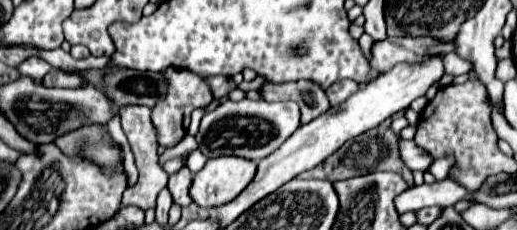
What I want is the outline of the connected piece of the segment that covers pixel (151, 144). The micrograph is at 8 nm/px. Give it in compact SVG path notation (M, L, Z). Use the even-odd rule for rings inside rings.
M122 107L120 109L120 117L122 117L122 129L130 141L130 147L134 151L134 157L136 157L136 167L138 167L138 183L132 187L132 189L126 189L124 191L124 197L122 197L122 203L116 213L122 209L122 207L128 207L128 205L134 205L142 211L146 209L154 209L156 207L156 197L158 193L166 187L166 181L168 181L168 175L166 171L162 171L160 163L158 163L158 147L156 147L156 131L152 131L152 121L150 121L150 109L148 107Z

